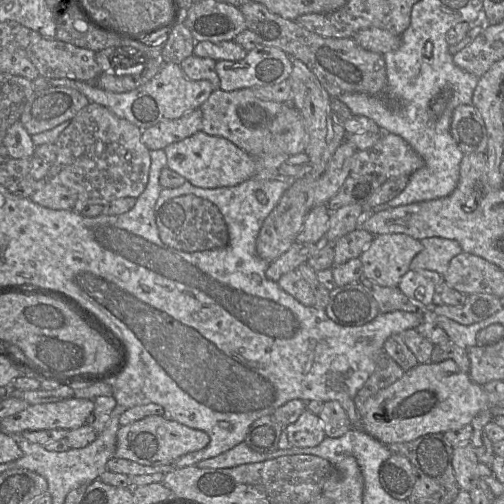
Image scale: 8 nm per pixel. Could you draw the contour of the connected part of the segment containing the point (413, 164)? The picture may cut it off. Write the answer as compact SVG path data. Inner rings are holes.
M383 133L374 146L356 151L350 175L376 174L389 180L403 175L410 176L424 164L424 159L401 136Z

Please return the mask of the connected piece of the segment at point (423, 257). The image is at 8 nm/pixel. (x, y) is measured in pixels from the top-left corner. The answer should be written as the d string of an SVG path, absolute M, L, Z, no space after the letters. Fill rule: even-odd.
M430 237L420 240L423 250L411 261L410 270L435 271L442 276L446 273L450 261L462 252L456 240Z

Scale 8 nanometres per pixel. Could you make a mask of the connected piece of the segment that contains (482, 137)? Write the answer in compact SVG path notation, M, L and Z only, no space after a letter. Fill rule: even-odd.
M461 104L455 107L450 123L450 133L463 154L486 154L488 145L486 126L472 104Z

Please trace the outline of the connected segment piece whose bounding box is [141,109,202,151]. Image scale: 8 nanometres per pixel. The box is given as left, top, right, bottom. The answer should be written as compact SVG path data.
M195 109L179 118L166 119L142 130L141 139L151 150L164 149L168 145L181 141L202 129L202 112Z

